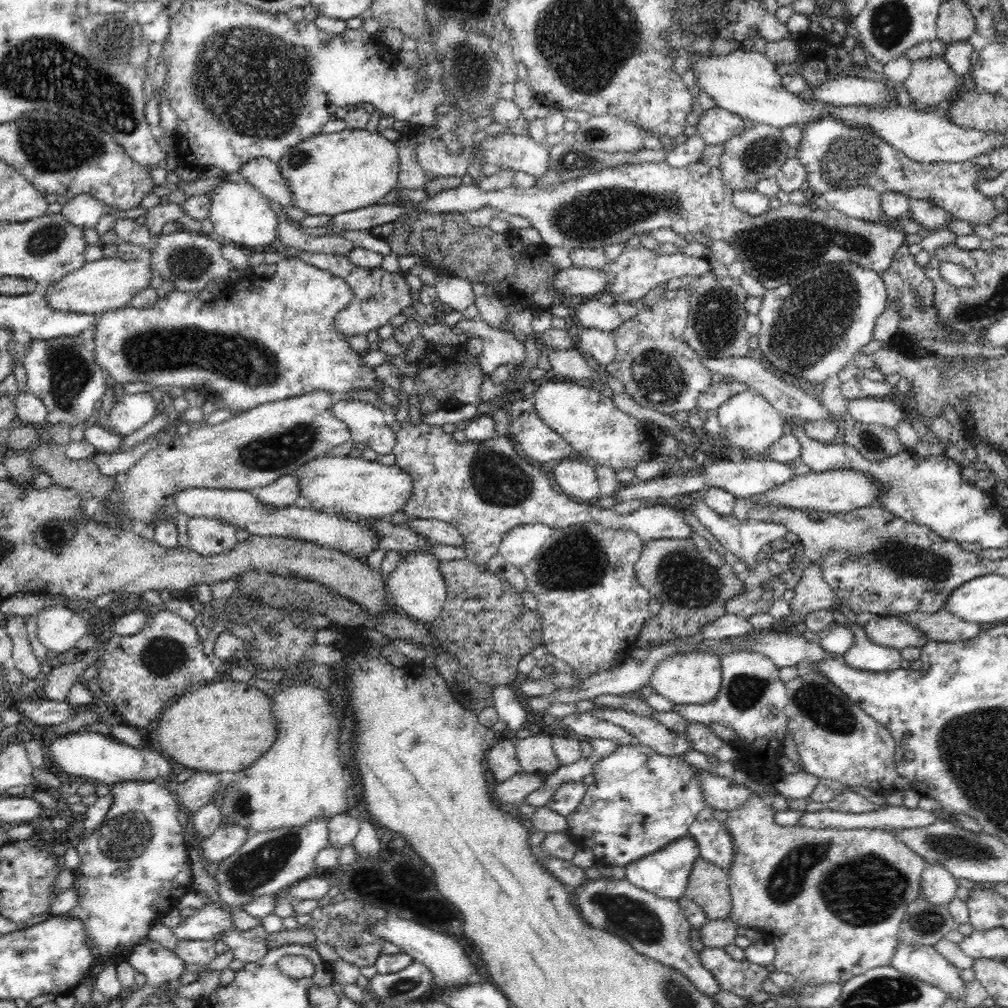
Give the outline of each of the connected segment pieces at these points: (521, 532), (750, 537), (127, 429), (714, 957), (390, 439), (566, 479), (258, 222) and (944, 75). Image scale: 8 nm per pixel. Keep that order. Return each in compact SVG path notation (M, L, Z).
M523 524L512 527L512 530L502 537L498 553L521 569L539 553L553 530L554 528L545 524Z
M697 498L693 502L693 513L696 518L716 537L718 542L736 555L737 560L743 560L747 564L748 570L754 570L758 564L758 554L761 549L768 548L778 538L784 538L787 533L785 526L776 524L774 522L755 521L754 519L748 521L740 521L730 516L720 516L716 514L702 498Z
M120 394L117 403L111 409L108 423L104 427L110 429L120 438L131 434L134 430L148 424L155 416L156 402L150 394Z
M704 947L703 950L699 952L699 957L704 968L714 975L722 991L733 992L736 996L740 996L740 998L743 999L753 997L757 992L760 992L760 990L762 990L762 983L769 974L769 972L766 971L766 966L752 964L745 958L741 961L736 960L728 956L724 948Z
M343 396L332 404L332 413L348 425L351 441L366 444L378 454L393 452L397 429L390 425L382 410L366 401L352 401Z
M582 458L564 459L553 469L555 484L575 501L593 503L599 498L599 486L593 463Z
M224 178L224 182L220 182L220 186L214 192L210 192L209 195L211 205L207 218L212 222L214 228L210 236L244 248L255 247L260 250L264 250L278 236L276 213L264 195L260 194L250 184L242 184L242 182L238 184Z
M930 56L912 62L910 74L903 84L913 103L920 102L920 104L925 104L927 108L933 108L942 101L953 99L961 86L960 81L961 79L948 66L947 60L944 60L944 56Z

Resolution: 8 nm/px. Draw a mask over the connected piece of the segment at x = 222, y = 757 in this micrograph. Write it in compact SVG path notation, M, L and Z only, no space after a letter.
M221 677L215 682L211 682L205 685L193 687L180 695L175 700L178 700L176 704L172 704L160 718L158 724L158 730L160 730L160 746L162 746L162 752L166 752L168 758L172 758L174 762L182 764L182 766L188 766L188 768L198 768L198 771L206 771L213 773L220 772L233 772L244 770L251 767L255 763L256 759L259 759L271 746L274 744L278 733L276 733L276 721L272 719L271 710L271 696L266 692L260 691L254 686L249 686L246 683L236 681L234 679L222 679Z

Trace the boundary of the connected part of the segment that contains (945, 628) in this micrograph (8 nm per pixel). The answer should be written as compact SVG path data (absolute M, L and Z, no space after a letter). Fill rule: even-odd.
M945 611L936 614L910 612L897 618L924 632L930 641L958 642L976 638L980 634L980 626L977 623L961 620L960 617Z

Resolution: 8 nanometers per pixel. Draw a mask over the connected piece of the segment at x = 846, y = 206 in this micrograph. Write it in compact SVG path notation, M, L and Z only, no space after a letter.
M858 185L846 189L833 189L822 194L829 207L846 216L858 220L880 222L881 194L868 185Z

